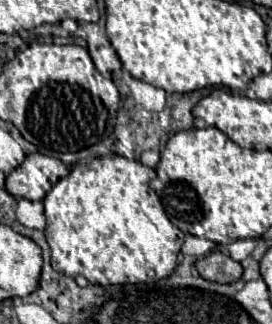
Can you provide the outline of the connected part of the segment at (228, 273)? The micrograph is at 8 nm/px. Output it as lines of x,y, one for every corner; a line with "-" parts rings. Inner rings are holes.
214,250
206,258
200,258
196,262
196,268
202,278
206,278
210,282
220,282
220,284
236,282
242,278
242,272
244,272
240,262
232,260
228,254
220,252
220,250

